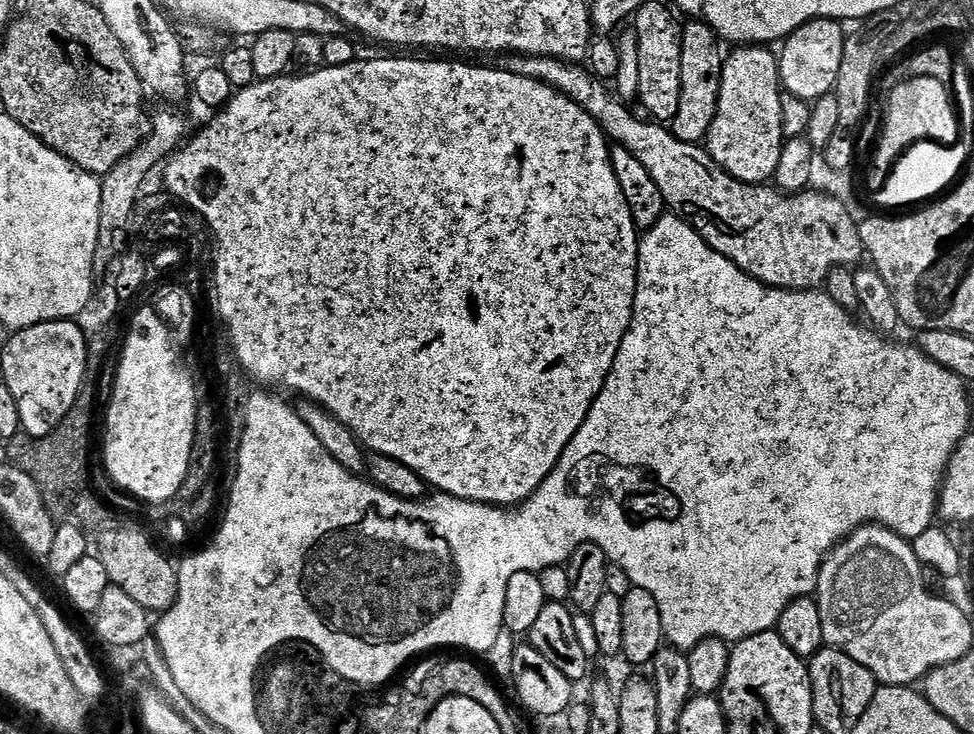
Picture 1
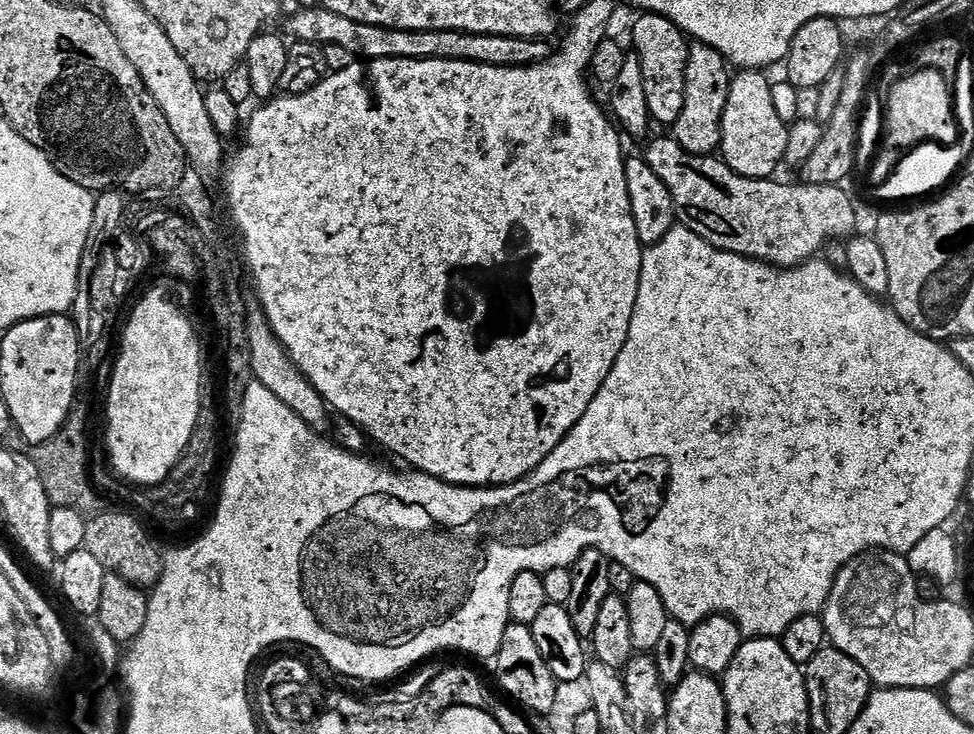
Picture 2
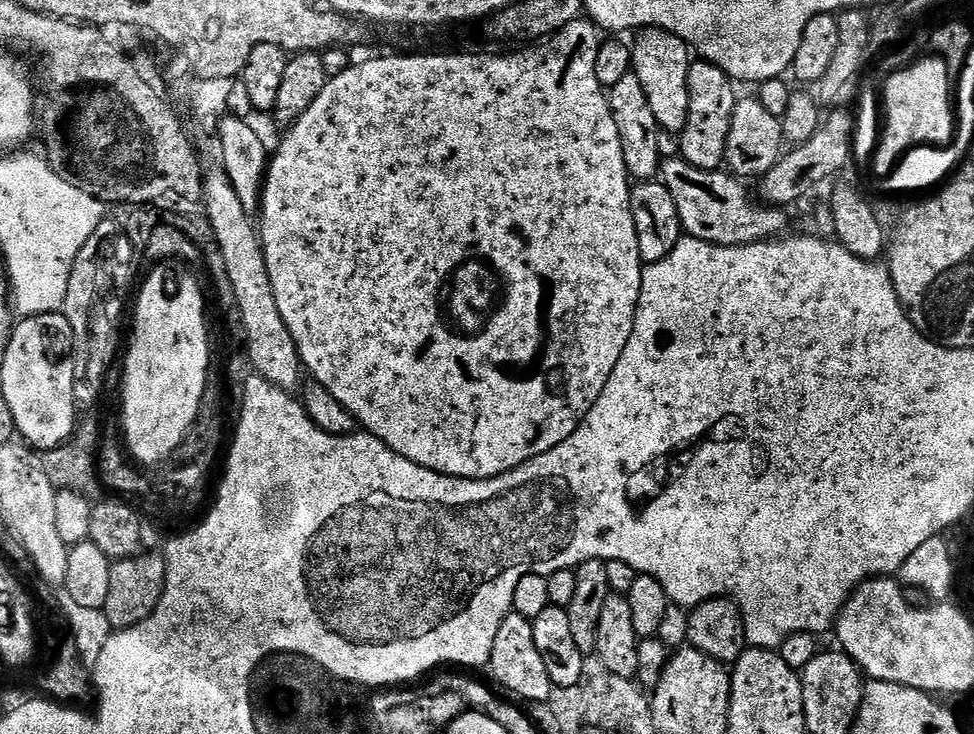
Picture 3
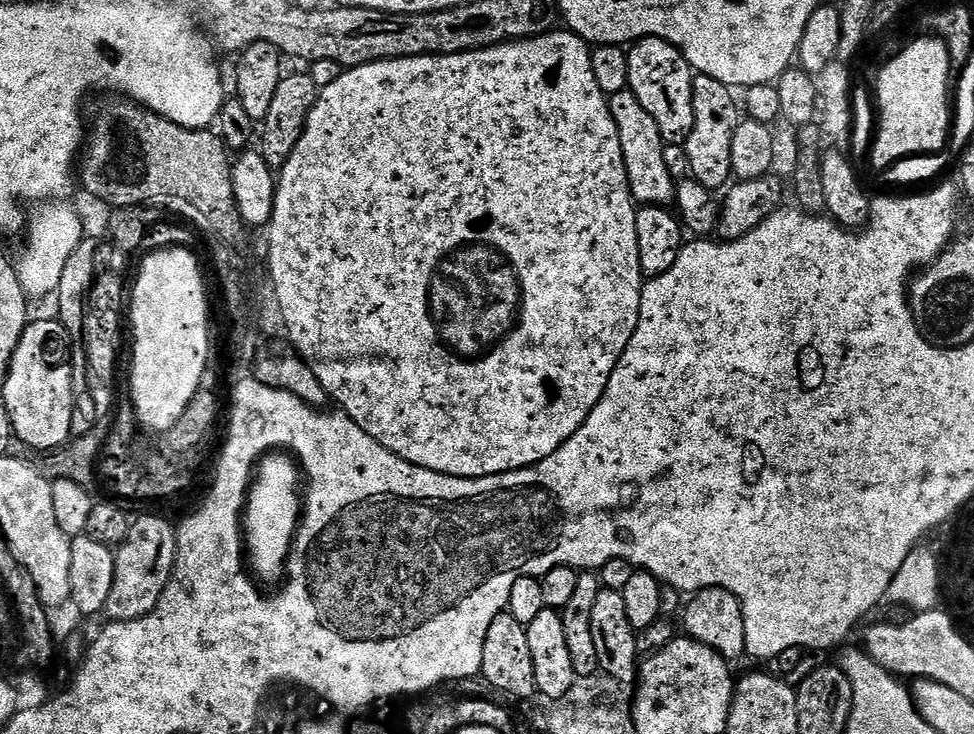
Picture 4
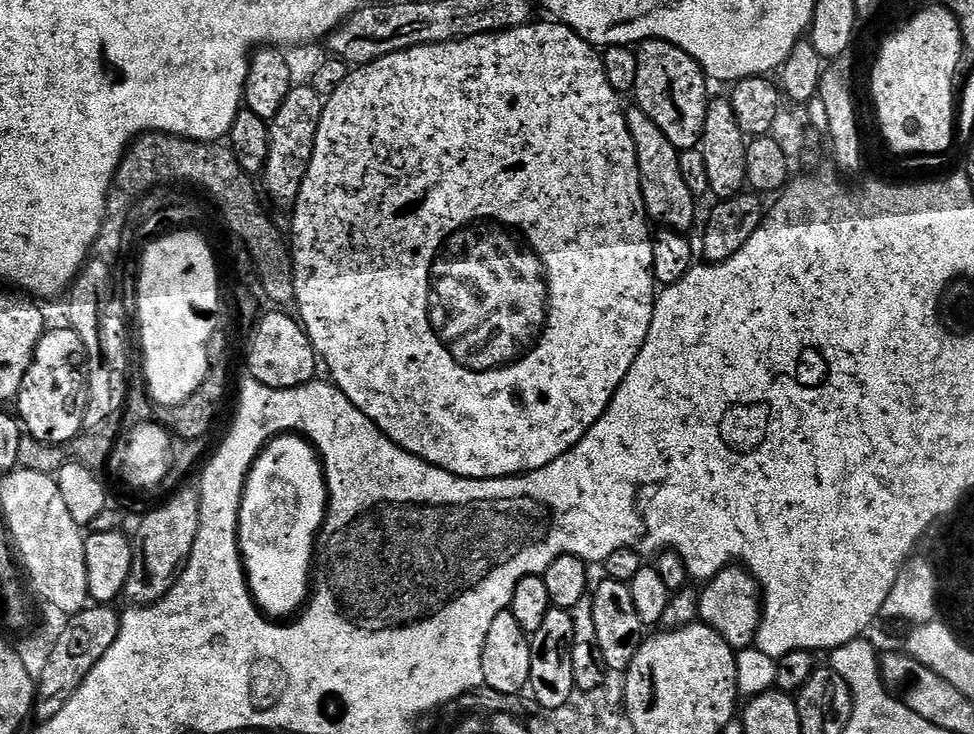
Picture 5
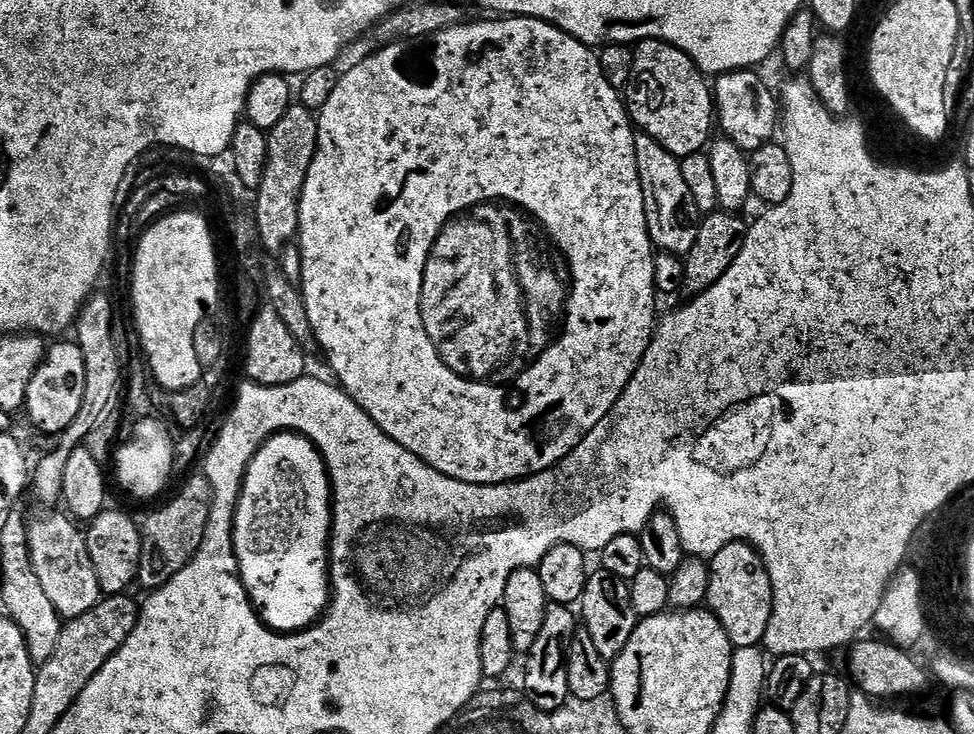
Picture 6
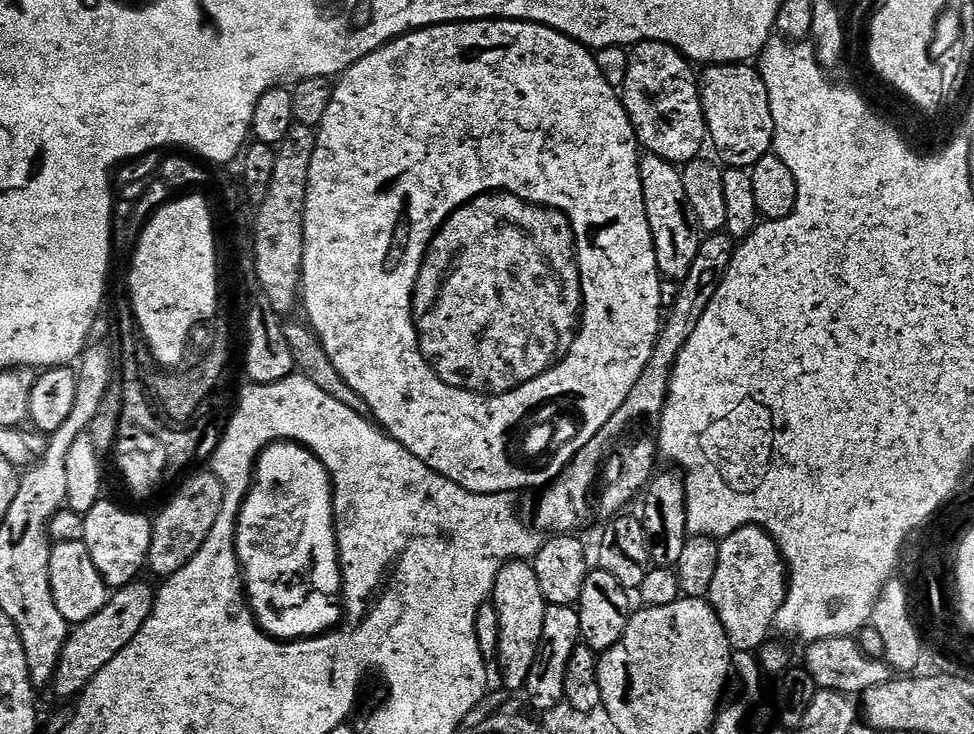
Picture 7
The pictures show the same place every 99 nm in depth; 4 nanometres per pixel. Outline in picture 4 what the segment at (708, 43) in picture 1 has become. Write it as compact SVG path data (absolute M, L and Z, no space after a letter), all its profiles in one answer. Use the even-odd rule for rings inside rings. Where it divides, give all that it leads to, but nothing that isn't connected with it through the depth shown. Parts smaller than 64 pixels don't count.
M698 74L694 79L694 129L687 138L684 151L690 157L691 175L713 192L725 189L733 179L733 140L742 123L735 91L717 79ZM728 164L728 168L724 168Z

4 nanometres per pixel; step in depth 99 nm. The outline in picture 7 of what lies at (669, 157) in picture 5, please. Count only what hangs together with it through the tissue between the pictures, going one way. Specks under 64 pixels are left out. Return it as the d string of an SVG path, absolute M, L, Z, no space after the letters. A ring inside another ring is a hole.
M644 154L640 157L640 177L661 277L668 279L669 276L673 282L685 280L690 274L690 266L694 266L694 258L700 253L701 237L690 219L683 171L658 156Z

